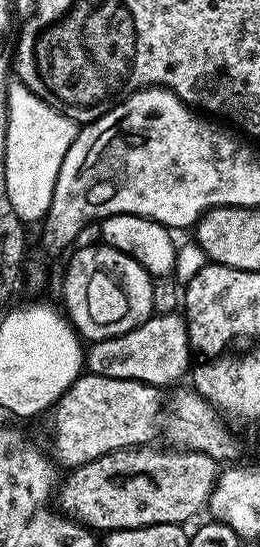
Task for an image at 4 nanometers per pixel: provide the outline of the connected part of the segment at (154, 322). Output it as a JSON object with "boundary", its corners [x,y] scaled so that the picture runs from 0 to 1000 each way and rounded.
{"boundary":[[[596,572],[542,594],[450,616],[362,622],[327,642],[327,671],[346,684],[450,689],[465,697],[542,697],[577,707],[642,711],[654,700],[723,684],[742,662],[719,587],[688,572]]]}

